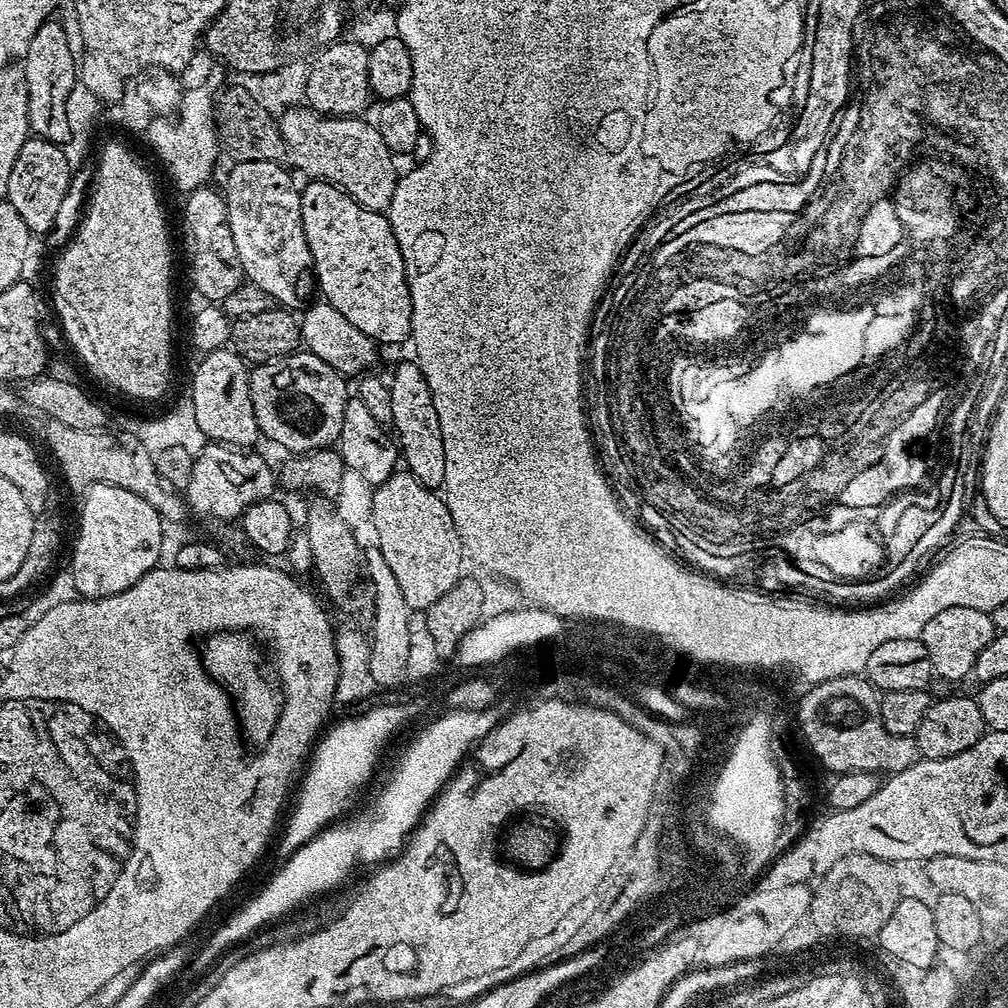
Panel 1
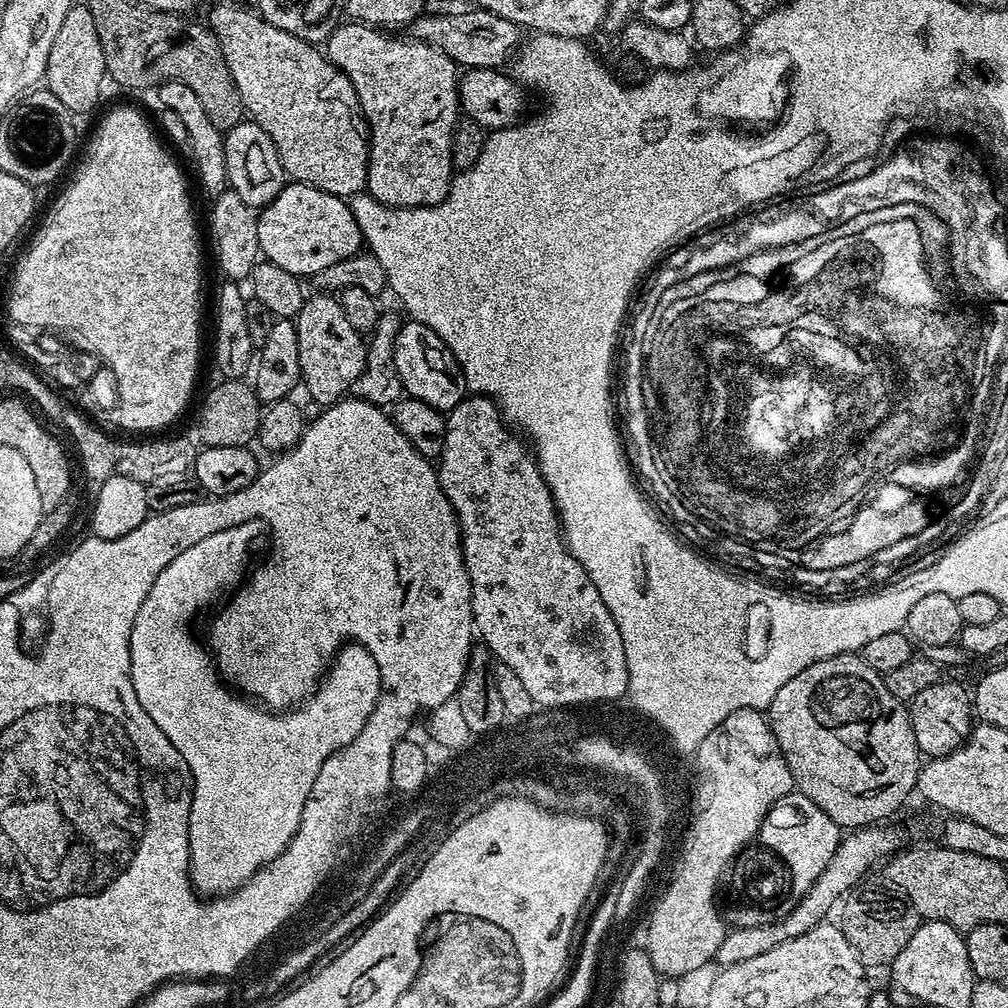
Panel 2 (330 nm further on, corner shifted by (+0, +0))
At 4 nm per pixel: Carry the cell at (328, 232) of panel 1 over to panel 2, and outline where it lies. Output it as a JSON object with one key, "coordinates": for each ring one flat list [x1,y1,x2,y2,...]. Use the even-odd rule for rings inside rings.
{"coordinates":[[285,183,283,190,264,208,259,209,257,228,260,256,267,263,282,266,282,270,301,278,311,278,316,272,359,253,362,248,362,237,358,222,354,222,351,203,309,184]]}

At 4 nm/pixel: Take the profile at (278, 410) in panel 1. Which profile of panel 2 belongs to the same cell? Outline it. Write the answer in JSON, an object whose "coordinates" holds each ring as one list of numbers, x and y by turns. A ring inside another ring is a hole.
{"coordinates":[[332,294,309,295,294,323,298,330,298,362,303,391,308,391,320,406,345,399,358,374,362,374,368,357,365,337,350,326,339,299]]}

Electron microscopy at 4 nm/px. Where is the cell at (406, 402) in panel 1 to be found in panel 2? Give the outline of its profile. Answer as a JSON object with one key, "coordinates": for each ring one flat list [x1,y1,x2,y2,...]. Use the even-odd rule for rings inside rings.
{"coordinates":[[414,319,401,323,398,334,394,338,394,366,398,370,398,378,402,378,405,393,411,399,426,402,426,406,434,406,434,410,445,414,451,412,466,395,464,375,446,342,434,334,426,326]]}

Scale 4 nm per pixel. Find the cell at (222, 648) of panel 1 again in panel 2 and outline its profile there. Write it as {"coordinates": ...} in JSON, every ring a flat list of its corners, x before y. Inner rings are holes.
{"coordinates":[[256,526,237,529,231,527,230,530,220,530,218,534,210,534,210,538,202,538,202,542,198,542,195,546,190,546,190,550,182,550,182,554,178,554,178,558,174,558,174,562,170,562,170,566,166,566,166,570,162,570,162,574,158,574,158,578,154,580,154,586,150,586,150,594,146,594,146,602,142,602,142,610,138,610,138,618,134,618,134,630,130,632,130,678,134,682,134,694,138,694,138,702,142,702,142,710,146,714,150,714,150,718,154,718,158,730,162,730,162,734,166,734,166,738,170,738,170,742,174,742,178,754,182,754,182,758,186,758,186,762,192,771,192,809,190,810,190,830,188,831,190,875,193,888,196,889,197,893,208,898,215,898,221,894,235,892,236,889,242,888,245,882,256,875,259,868,263,868,276,856,284,853,288,843,296,836,296,831,302,818,302,810,306,806,309,796,312,795,312,787,318,778,318,770,322,770,322,766,326,762,326,758,330,758,330,754,334,754,339,748,345,748,347,744,354,742,354,738,358,738,362,726,366,726,371,712,376,704,380,703,382,691,378,662,374,662,372,655,361,644,355,642,345,644,337,652,336,659,332,662,324,679,320,681,320,687,316,689,315,693,307,697,299,706,293,707,283,714,276,710,269,710,267,707,264,707,266,709,255,708,252,705,255,703,251,699,237,694,225,683,214,663,213,657,210,655,209,649,203,643,200,645,192,637,192,619,203,608,210,607,216,599,219,598,220,600,229,589,229,585,239,576,244,565,248,540,253,535,256,535,256,532]]}

